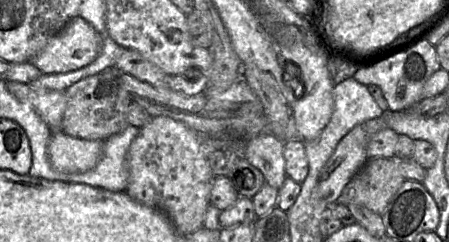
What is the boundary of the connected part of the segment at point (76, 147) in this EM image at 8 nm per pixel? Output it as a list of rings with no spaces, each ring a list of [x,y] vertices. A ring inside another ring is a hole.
[[[52,132],[47,152],[53,168],[65,173],[85,172],[97,164],[103,150],[103,141],[85,140]]]

